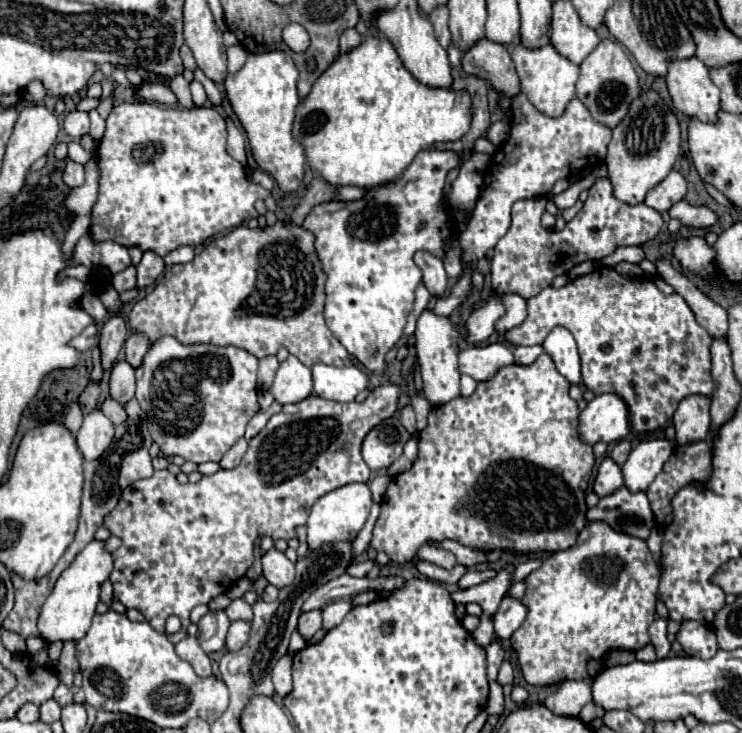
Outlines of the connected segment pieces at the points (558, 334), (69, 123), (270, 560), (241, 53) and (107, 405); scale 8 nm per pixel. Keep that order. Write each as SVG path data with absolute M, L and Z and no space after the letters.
M553 328L543 342L545 352L555 362L557 370L569 380L569 384L581 384L581 368L579 368L579 354L573 334L567 328Z
M69 112L65 116L63 128L71 138L75 138L75 140L81 138L83 134L89 132L89 116L87 116L87 112Z
M271 548L263 558L263 576L267 578L269 584L273 584L275 588L287 588L289 584L293 584L293 576L295 576L295 564L287 560L287 556L275 548Z
M233 46L233 48L227 48L227 58L229 58L229 72L237 72L245 60L247 60L249 52L243 50L241 46Z
M107 398L107 400L103 402L101 412L103 412L115 426L117 426L117 424L123 424L123 422L127 420L127 412L125 412L125 408L123 408L121 404L117 404L115 400L111 400L111 398Z

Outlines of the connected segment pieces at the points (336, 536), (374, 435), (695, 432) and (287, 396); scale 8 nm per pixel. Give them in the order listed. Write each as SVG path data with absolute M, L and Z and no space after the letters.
M359 482L341 486L337 490L331 490L325 496L321 496L313 504L309 520L307 520L307 544L309 544L309 548L315 550L327 542L353 542L369 516L371 504L373 504L373 500L371 500L369 486L359 484Z
M397 416L383 420L365 436L363 448L361 448L363 460L373 472L381 468L389 468L403 454L403 446L407 440L409 440L409 434L401 426Z
M687 396L679 402L673 414L673 426L677 432L677 444L689 444L693 440L709 438L709 404L711 400L705 396Z
M289 356L277 370L271 394L279 404L297 404L313 392L311 368L301 364L295 356Z

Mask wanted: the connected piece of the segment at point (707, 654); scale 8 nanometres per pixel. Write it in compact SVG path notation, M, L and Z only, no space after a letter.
M685 620L681 624L681 630L677 632L677 642L683 646L687 656L697 658L711 658L719 650L713 630L705 624L697 624L691 620Z

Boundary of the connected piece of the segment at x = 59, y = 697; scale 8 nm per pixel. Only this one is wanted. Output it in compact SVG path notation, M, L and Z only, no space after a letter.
M59 684L59 686L57 686L53 698L55 698L57 704L61 704L61 706L67 706L67 704L73 702L73 694L71 694L71 690L69 690L65 684Z

